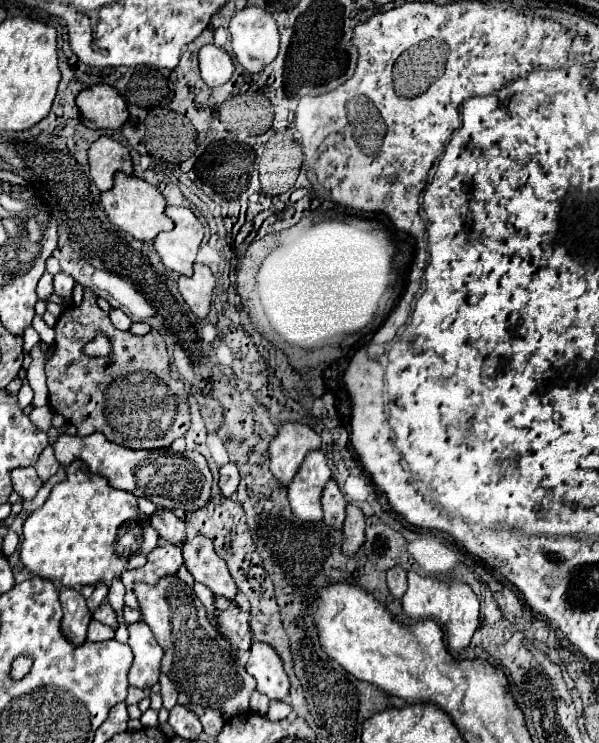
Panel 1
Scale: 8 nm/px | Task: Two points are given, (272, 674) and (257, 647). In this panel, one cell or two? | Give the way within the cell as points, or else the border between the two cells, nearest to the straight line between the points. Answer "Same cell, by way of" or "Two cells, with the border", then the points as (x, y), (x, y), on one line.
Same cell, by way of (258, 662)

